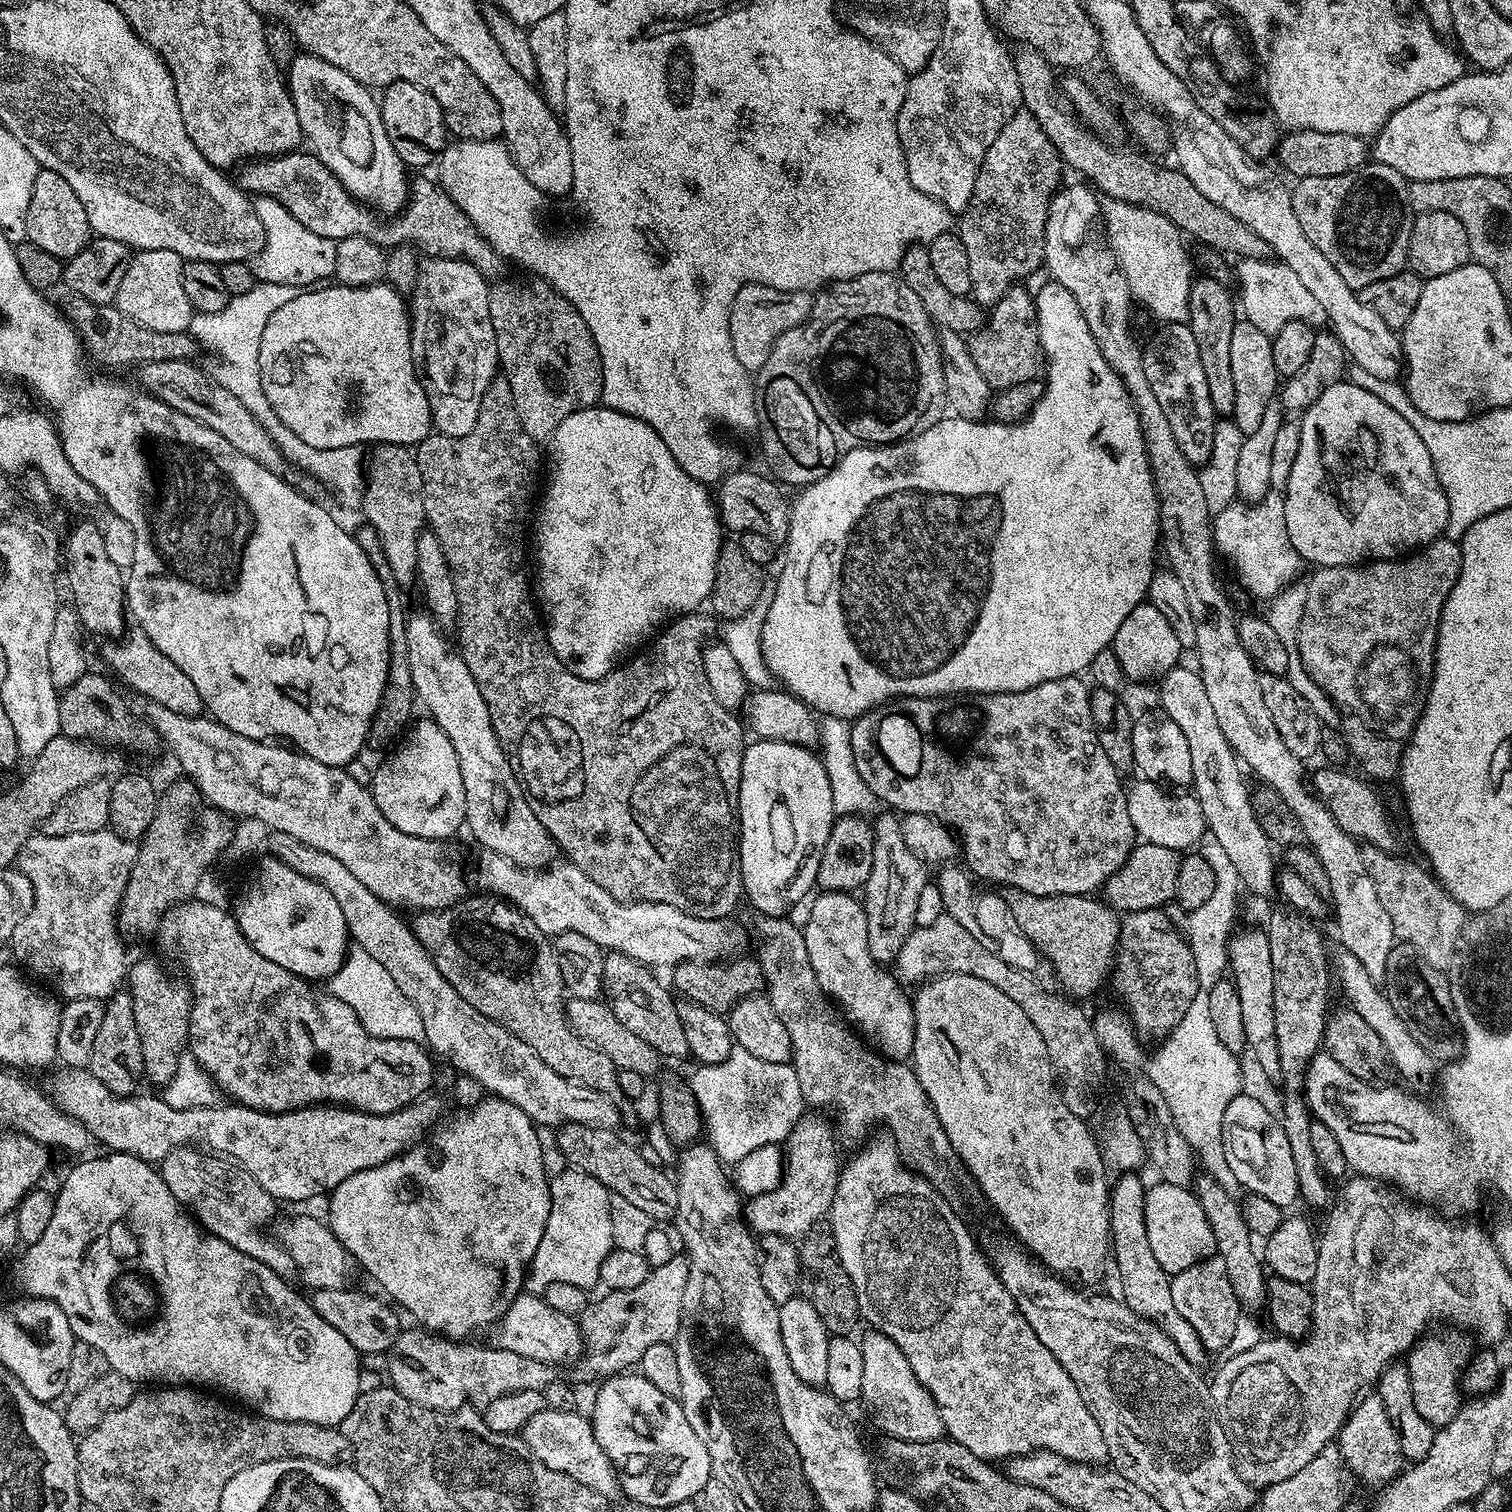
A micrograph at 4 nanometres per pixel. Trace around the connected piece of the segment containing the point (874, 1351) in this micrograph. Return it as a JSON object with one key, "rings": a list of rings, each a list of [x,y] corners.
{"rings":[[[868,1330],[865,1336],[859,1337],[862,1350],[862,1400],[868,1403],[876,1424],[885,1433],[885,1437],[893,1440],[938,1440],[945,1435],[944,1423],[940,1417],[934,1398],[918,1382],[914,1370],[910,1370],[910,1362],[906,1354],[889,1336],[875,1330]]]}

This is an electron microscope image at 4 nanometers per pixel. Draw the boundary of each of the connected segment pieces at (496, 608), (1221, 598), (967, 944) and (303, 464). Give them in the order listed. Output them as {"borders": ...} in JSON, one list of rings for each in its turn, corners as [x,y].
{"borders":[[[[497,374],[490,382],[490,386],[486,386],[486,394],[482,394],[482,406],[478,406],[478,422],[474,422],[474,430],[470,430],[470,434],[465,436],[429,434],[420,444],[415,445],[416,461],[418,470],[422,474],[424,487],[424,519],[427,527],[441,542],[446,562],[449,563],[450,574],[453,576],[454,588],[457,590],[458,610],[455,627],[460,628],[460,644],[458,640],[460,657],[466,662],[470,674],[474,674],[474,682],[478,682],[478,690],[482,690],[482,698],[486,698],[486,706],[490,710],[494,730],[509,760],[514,762],[516,777],[520,779],[524,796],[530,802],[530,810],[534,810],[538,822],[542,822],[542,826],[551,834],[557,849],[563,855],[565,852],[568,855],[565,857],[571,863],[576,864],[590,878],[594,878],[594,882],[598,882],[598,886],[606,890],[606,894],[619,900],[666,902],[670,906],[678,906],[678,910],[688,912],[691,916],[701,916],[707,920],[731,917],[730,914],[735,910],[736,903],[742,900],[738,794],[742,758],[746,747],[746,739],[744,740],[746,728],[741,721],[741,725],[736,721],[735,711],[722,706],[722,702],[714,698],[714,690],[710,690],[710,682],[706,682],[702,654],[706,645],[713,639],[713,617],[707,611],[699,610],[671,621],[647,647],[637,651],[631,657],[633,660],[629,664],[621,663],[597,680],[587,680],[572,673],[558,658],[558,654],[554,654],[545,625],[541,617],[540,620],[536,617],[536,608],[531,604],[532,596],[528,593],[528,576],[524,570],[522,536],[528,502],[534,492],[536,471],[540,468],[540,452],[536,448],[539,448],[537,441],[532,440],[530,434],[526,434],[526,430],[522,430],[522,422],[514,410],[514,394],[510,394],[510,382],[506,382],[503,374]]],[[[1072,184],[1069,188],[1067,185],[1053,196],[1046,222],[1043,267],[1055,283],[1066,286],[1070,294],[1080,296],[1078,306],[1086,318],[1086,326],[1090,326],[1090,334],[1094,334],[1094,342],[1098,342],[1098,350],[1102,350],[1102,356],[1106,362],[1110,362],[1126,386],[1136,413],[1140,415],[1148,461],[1160,503],[1162,556],[1168,559],[1167,567],[1186,590],[1197,638],[1195,663],[1202,686],[1206,686],[1206,694],[1214,706],[1218,726],[1222,726],[1222,734],[1226,734],[1226,742],[1230,742],[1237,757],[1247,767],[1248,764],[1252,767],[1257,781],[1277,791],[1294,810],[1298,821],[1302,822],[1307,847],[1312,849],[1318,862],[1322,862],[1330,877],[1330,904],[1336,907],[1339,947],[1354,954],[1372,980],[1383,981],[1386,958],[1390,958],[1390,950],[1397,943],[1394,926],[1390,926],[1390,914],[1386,914],[1382,901],[1378,899],[1378,889],[1374,887],[1374,878],[1370,878],[1370,870],[1366,870],[1361,845],[1350,834],[1346,834],[1338,822],[1334,822],[1330,810],[1314,795],[1313,789],[1306,783],[1305,765],[1294,754],[1290,754],[1290,750],[1286,750],[1286,742],[1282,742],[1278,726],[1274,726],[1274,718],[1270,718],[1270,710],[1266,710],[1260,672],[1250,658],[1241,629],[1236,629],[1236,612],[1216,573],[1218,554],[1212,541],[1212,525],[1197,465],[1191,464],[1186,454],[1178,450],[1178,441],[1170,431],[1170,422],[1166,414],[1162,414],[1162,402],[1158,402],[1150,381],[1146,379],[1142,344],[1136,341],[1132,333],[1132,292],[1124,273],[1116,276],[1118,272],[1112,272],[1114,264],[1108,264],[1108,257],[1112,253],[1104,256],[1109,246],[1101,233],[1096,233],[1096,219],[1101,219],[1102,204],[1096,201],[1097,193],[1088,188],[1080,184]]],[[[940,914],[937,920],[923,924],[913,928],[906,942],[902,942],[902,950],[894,962],[895,967],[900,967],[899,975],[905,981],[908,979],[916,980],[915,982],[927,982],[934,976],[943,976],[946,972],[965,972],[974,978],[982,978],[982,982],[990,982],[998,986],[998,990],[1011,996],[1021,994],[1020,992],[1025,992],[1028,996],[1036,996],[1035,1019],[1040,1022],[1048,1020],[1047,1031],[1056,1032],[1054,1064],[1063,1076],[1062,1095],[1066,1106],[1070,1106],[1073,1114],[1091,1118],[1100,1108],[1100,1095],[1103,1094],[1104,1083],[1108,1080],[1110,1060],[1100,1045],[1100,1039],[1094,1030],[1090,1016],[1076,1005],[1079,1003],[1063,995],[1060,997],[1051,996],[1048,992],[1044,993],[1043,988],[1036,984],[1035,975],[1004,962],[998,952],[989,947],[977,933],[966,930],[966,926],[954,922],[954,918]]],[[[278,282],[256,283],[254,290],[247,294],[238,294],[231,297],[222,310],[213,312],[196,312],[191,322],[188,323],[187,333],[193,336],[197,345],[208,352],[213,352],[220,361],[216,364],[214,379],[226,386],[230,394],[238,398],[262,422],[266,434],[274,438],[278,450],[282,453],[285,461],[296,468],[304,471],[305,477],[316,481],[317,485],[329,488],[344,504],[359,505],[364,499],[366,487],[366,452],[360,446],[338,446],[338,450],[318,450],[302,442],[278,414],[274,414],[274,406],[266,398],[266,390],[262,390],[262,370],[258,366],[258,350],[262,350],[262,334],[266,330],[266,322],[286,302],[295,298],[297,289],[294,286],[282,286]]]]}

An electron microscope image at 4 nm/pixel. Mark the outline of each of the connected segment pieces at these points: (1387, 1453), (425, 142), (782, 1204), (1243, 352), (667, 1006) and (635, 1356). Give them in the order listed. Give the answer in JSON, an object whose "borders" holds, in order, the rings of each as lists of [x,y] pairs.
{"borders":[[[[1369,1394],[1357,1401],[1347,1421],[1340,1428],[1336,1445],[1345,1467],[1370,1486],[1383,1487],[1391,1483],[1401,1471],[1402,1457],[1397,1431],[1394,1430],[1393,1422],[1390,1421],[1380,1397],[1375,1394]]],[[[399,80],[383,89],[378,103],[386,134],[392,140],[394,150],[398,150],[398,158],[402,158],[402,162],[409,169],[424,170],[431,160],[433,163],[434,158],[444,151],[449,143],[450,133],[444,121],[442,106],[434,102],[429,92],[424,92],[410,82]]],[[[816,1110],[805,1111],[783,1141],[784,1176],[779,1186],[761,1196],[751,1197],[746,1204],[746,1223],[760,1236],[778,1234],[795,1241],[823,1221],[832,1210],[834,1194],[842,1171],[842,1160],[836,1157],[836,1140],[828,1120]]],[[[1243,318],[1237,319],[1234,334],[1230,337],[1230,371],[1234,373],[1234,410],[1231,419],[1246,437],[1261,425],[1266,406],[1273,402],[1278,392],[1278,373],[1274,366],[1272,336],[1258,330],[1254,322]]],[[[608,952],[604,957],[604,989],[603,995],[613,1014],[626,1026],[626,1030],[638,1034],[642,1042],[650,1042],[661,1057],[689,1055],[686,1046],[686,1030],[682,1026],[682,1018],[678,1018],[677,1001],[672,1000],[673,993],[660,985],[660,980],[653,969],[639,964],[626,954]]],[[[675,1254],[670,1258],[670,1262],[651,1269],[645,1281],[639,1283],[632,1290],[605,1291],[604,1297],[597,1304],[589,1303],[578,1316],[580,1336],[584,1340],[582,1361],[584,1360],[585,1366],[594,1375],[600,1376],[599,1378],[607,1378],[639,1365],[642,1354],[646,1354],[646,1350],[650,1346],[672,1344],[678,1334],[678,1326],[682,1318],[682,1294],[687,1277],[687,1256]]]]}

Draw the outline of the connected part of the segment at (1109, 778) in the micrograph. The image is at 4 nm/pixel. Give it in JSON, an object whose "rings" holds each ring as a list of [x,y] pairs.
{"rings":[[[1079,675],[1067,676],[1066,678],[1054,678],[1050,682],[1042,682],[1038,686],[1030,686],[1026,690],[1018,690],[1017,692],[966,692],[963,694],[953,694],[951,696],[905,696],[898,700],[880,705],[879,708],[872,709],[862,716],[857,716],[851,721],[852,726],[852,745],[854,746],[854,762],[858,766],[858,772],[862,774],[862,780],[870,786],[873,797],[877,801],[880,800],[884,804],[889,804],[889,809],[895,810],[900,814],[909,812],[917,812],[918,814],[926,814],[927,816],[935,816],[937,820],[948,825],[953,833],[958,837],[959,847],[962,849],[962,860],[966,865],[967,871],[973,877],[984,880],[990,880],[992,883],[1004,884],[1008,888],[1017,888],[1026,894],[1038,894],[1039,896],[1090,896],[1099,893],[1105,882],[1124,865],[1126,858],[1136,847],[1138,837],[1134,830],[1134,822],[1130,822],[1130,810],[1128,809],[1128,794],[1125,785],[1120,785],[1121,773],[1110,762],[1110,758],[1106,758],[1106,750],[1102,750],[1102,742],[1098,742],[1098,734],[1094,726],[1094,718],[1090,712],[1090,688],[1080,681]]]}

